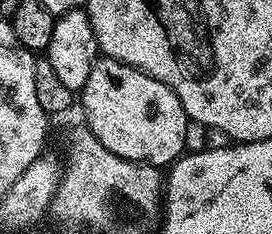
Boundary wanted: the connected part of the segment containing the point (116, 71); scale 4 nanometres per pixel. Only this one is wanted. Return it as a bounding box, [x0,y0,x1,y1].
[79,59,191,166]

